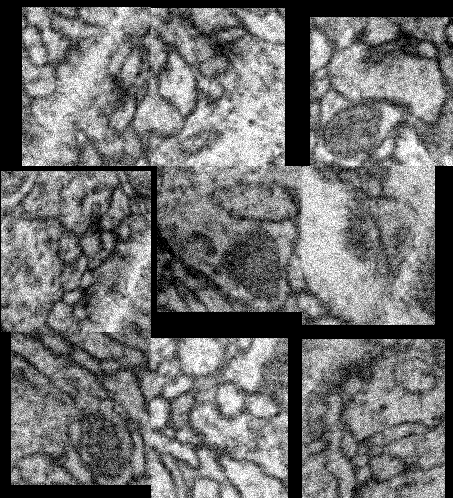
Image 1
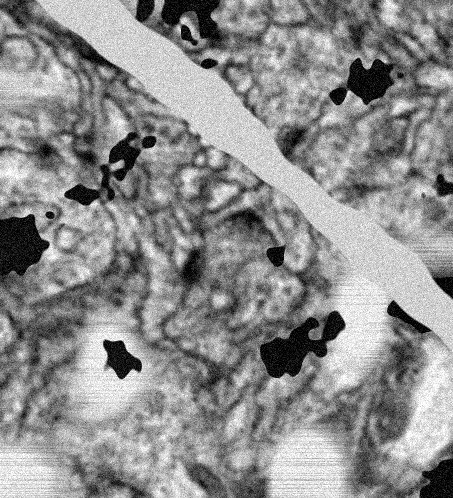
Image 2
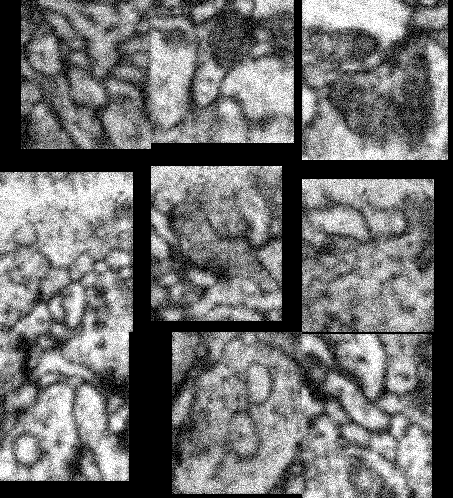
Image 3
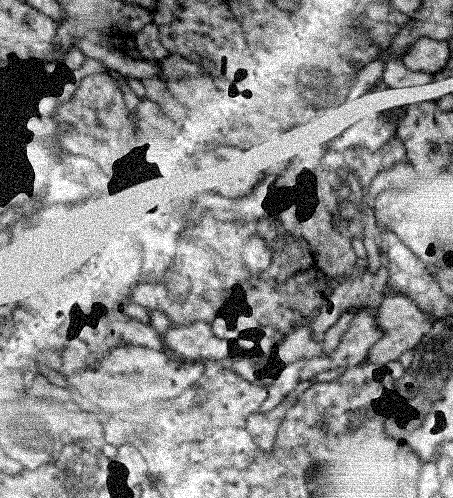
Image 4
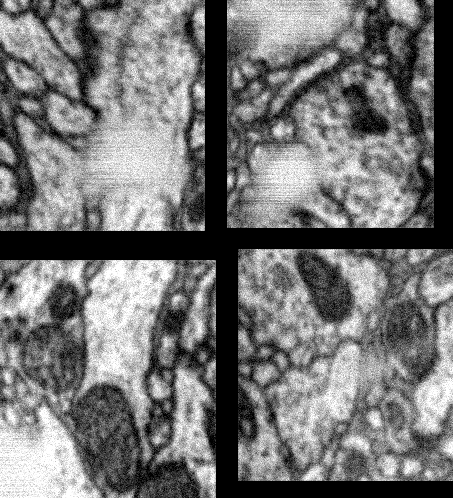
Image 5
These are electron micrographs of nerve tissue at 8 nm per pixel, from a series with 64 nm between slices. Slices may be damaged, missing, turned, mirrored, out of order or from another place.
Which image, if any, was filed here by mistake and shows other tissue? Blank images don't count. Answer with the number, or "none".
5

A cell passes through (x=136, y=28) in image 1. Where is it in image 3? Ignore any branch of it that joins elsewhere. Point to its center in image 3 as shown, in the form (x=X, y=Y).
(x=112, y=310)

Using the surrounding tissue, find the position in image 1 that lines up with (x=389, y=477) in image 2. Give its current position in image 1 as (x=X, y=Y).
(x=361, y=301)

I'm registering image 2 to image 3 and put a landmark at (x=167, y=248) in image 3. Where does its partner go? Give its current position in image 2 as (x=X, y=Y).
(x=213, y=210)

